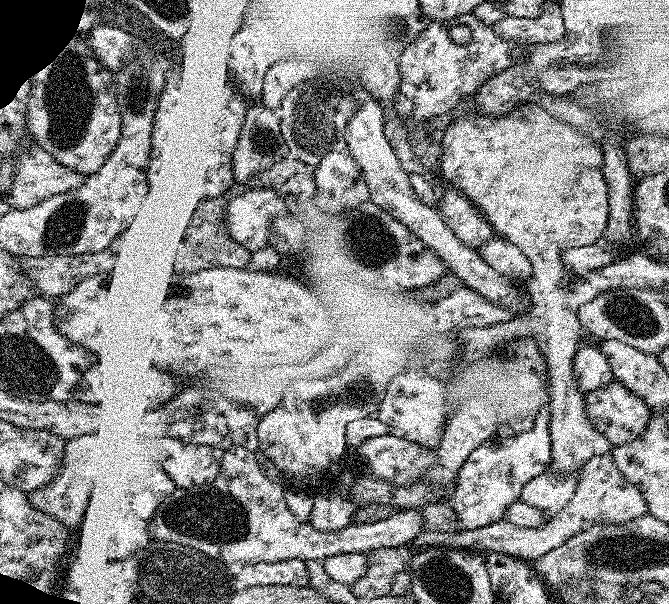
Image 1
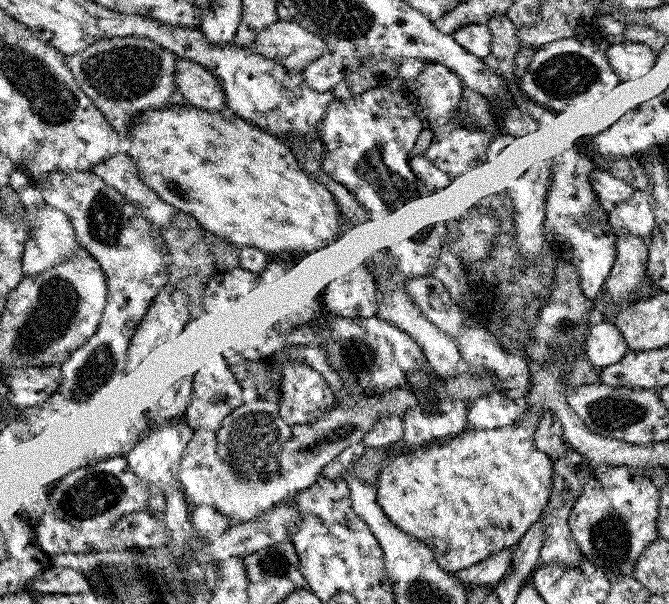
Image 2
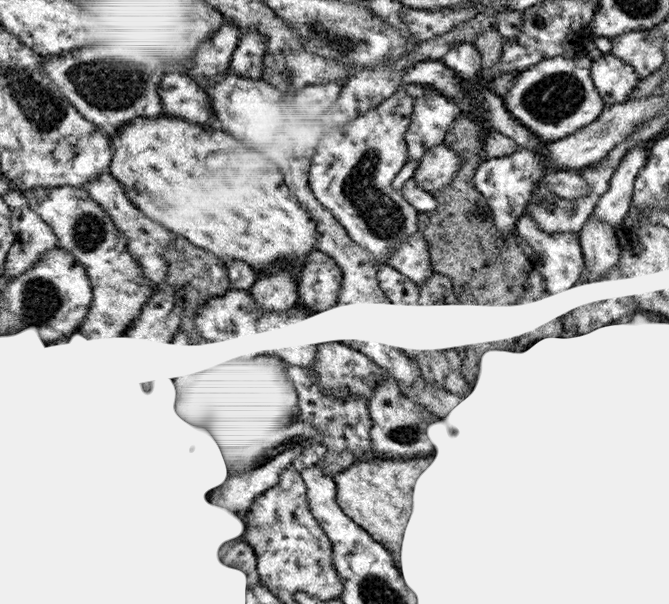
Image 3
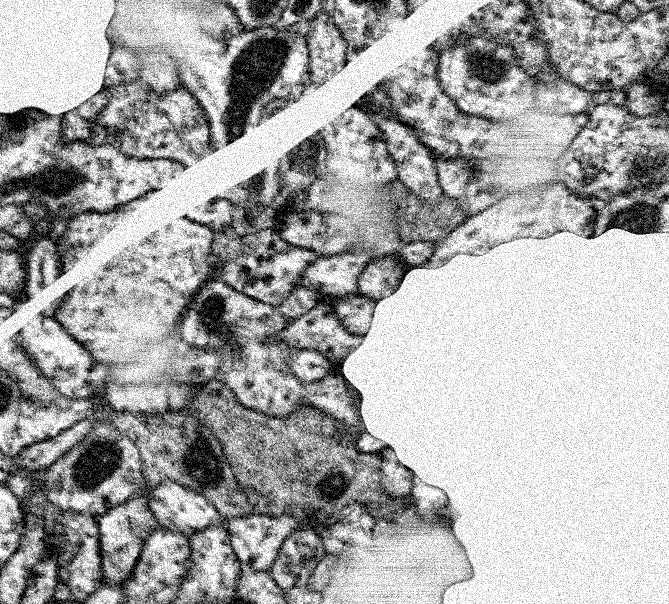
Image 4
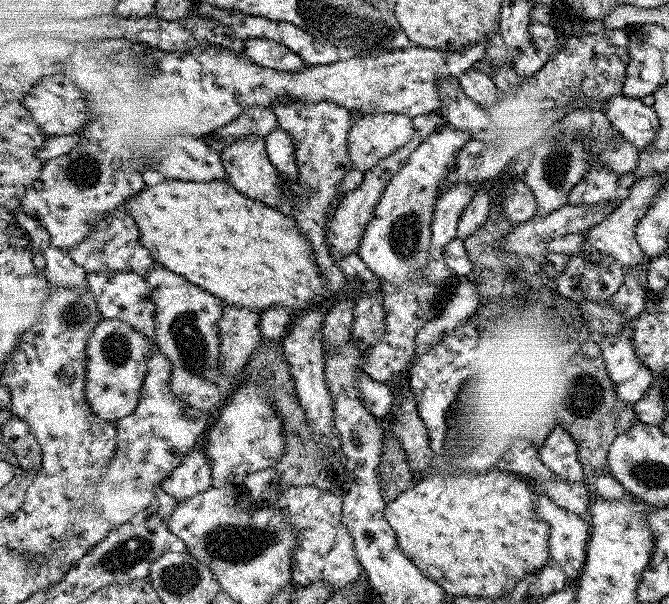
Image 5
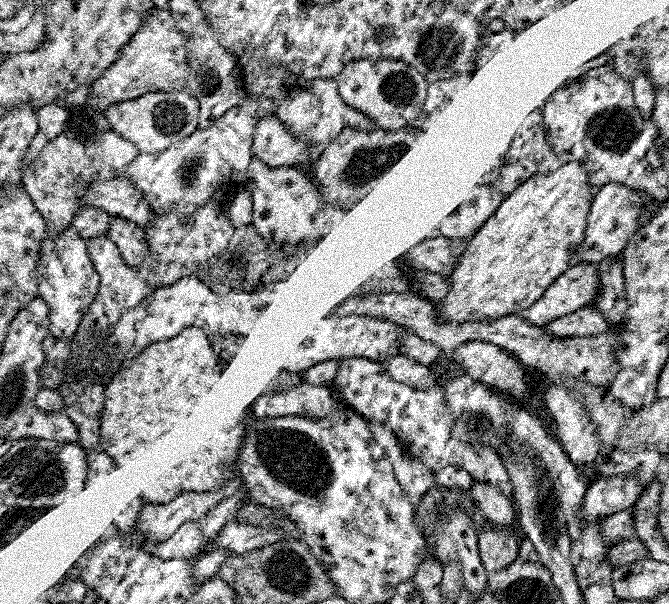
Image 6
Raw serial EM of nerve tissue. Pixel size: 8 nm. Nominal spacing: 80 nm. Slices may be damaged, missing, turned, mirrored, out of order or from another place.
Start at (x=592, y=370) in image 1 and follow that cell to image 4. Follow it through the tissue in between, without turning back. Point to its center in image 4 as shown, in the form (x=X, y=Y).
(x=174, y=508)

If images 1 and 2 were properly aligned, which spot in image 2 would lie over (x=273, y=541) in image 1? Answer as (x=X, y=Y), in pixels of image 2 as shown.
(x=400, y=26)

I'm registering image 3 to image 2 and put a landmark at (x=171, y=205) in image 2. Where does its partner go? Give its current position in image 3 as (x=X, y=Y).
(x=155, y=221)

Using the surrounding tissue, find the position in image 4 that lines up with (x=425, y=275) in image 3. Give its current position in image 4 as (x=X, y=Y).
(x=299, y=396)

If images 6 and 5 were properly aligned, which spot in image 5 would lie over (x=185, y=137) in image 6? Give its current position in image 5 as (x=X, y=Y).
(x=203, y=557)

